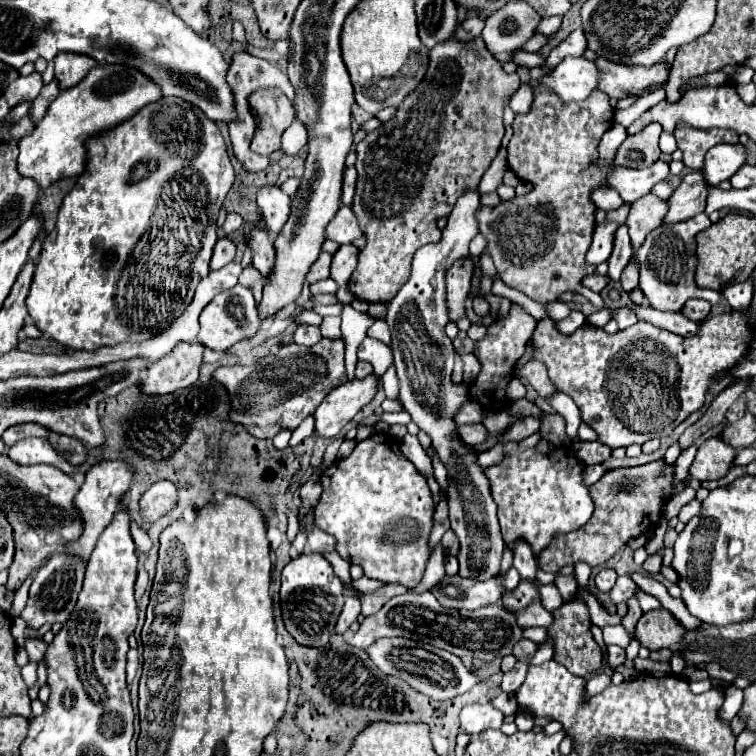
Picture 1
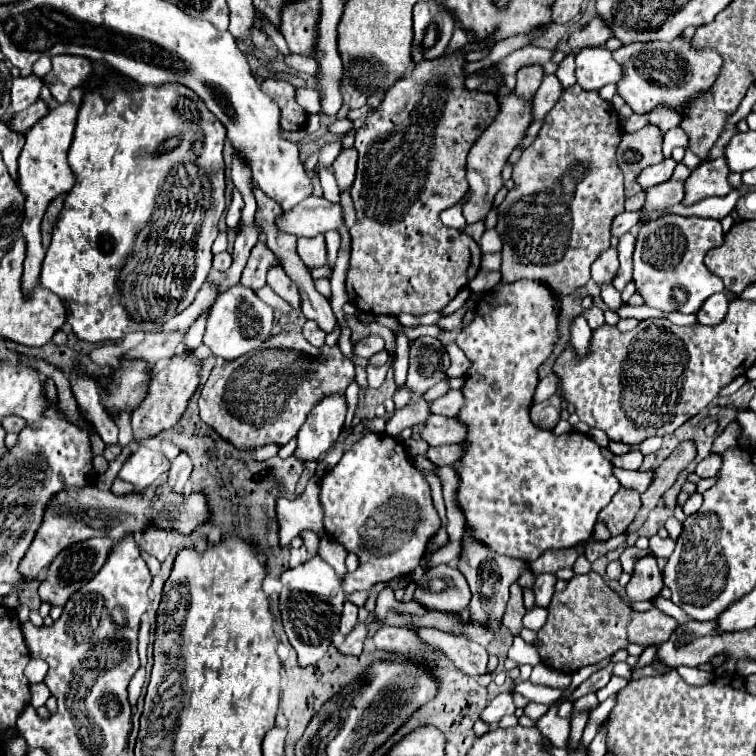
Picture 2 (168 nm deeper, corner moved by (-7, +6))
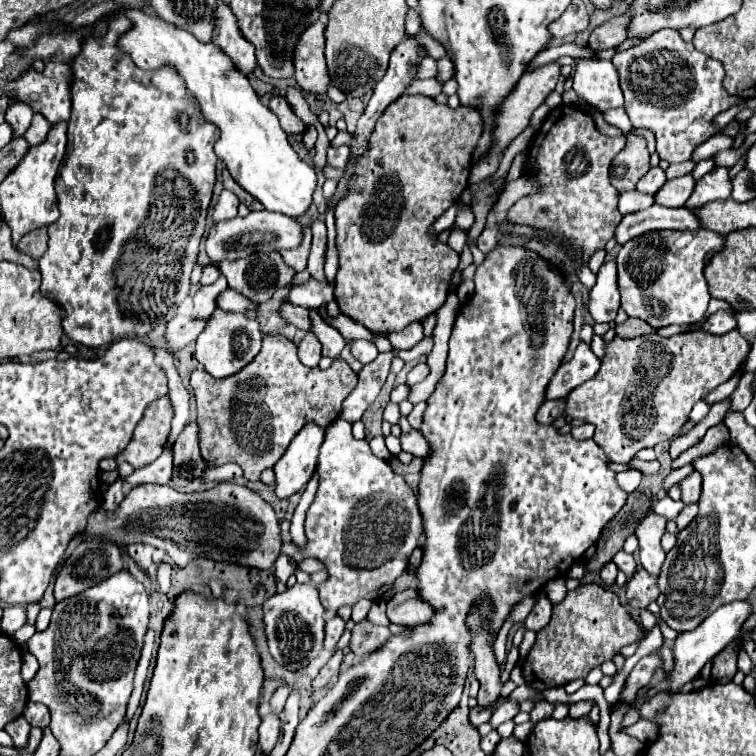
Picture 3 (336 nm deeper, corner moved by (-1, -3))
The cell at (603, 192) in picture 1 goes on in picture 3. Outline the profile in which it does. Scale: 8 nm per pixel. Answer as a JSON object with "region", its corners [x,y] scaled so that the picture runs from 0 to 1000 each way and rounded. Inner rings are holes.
{"region":[[[837,251],[837,254],[824,254],[821,262],[819,262],[819,280],[821,280],[821,283],[832,283],[832,280],[840,280],[840,278],[858,275],[861,270],[864,270],[864,259],[848,257],[848,254],[843,254],[843,251]]]}

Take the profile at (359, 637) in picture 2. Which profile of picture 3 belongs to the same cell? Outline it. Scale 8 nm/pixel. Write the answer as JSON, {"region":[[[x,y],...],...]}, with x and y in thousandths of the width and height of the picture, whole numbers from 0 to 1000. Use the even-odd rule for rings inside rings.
{"region":[[[443,860],[443,865],[435,870],[435,876],[422,886],[422,892],[414,897],[414,913],[422,913],[427,907],[433,907],[440,897],[448,894],[451,886],[451,876],[454,876],[454,860]]]}

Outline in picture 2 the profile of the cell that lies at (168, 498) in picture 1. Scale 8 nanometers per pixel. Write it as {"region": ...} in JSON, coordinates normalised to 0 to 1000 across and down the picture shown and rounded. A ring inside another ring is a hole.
{"region":[[[237,599],[229,610],[226,610],[226,620],[224,620],[224,636],[221,636],[221,647],[229,652],[242,652],[242,642],[247,639],[250,628],[253,628],[255,612],[250,607],[247,599]]]}

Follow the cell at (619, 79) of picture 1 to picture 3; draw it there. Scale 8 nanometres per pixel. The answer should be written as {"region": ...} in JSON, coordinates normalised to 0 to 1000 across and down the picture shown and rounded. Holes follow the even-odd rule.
{"region":[[[874,40],[848,58],[816,69],[808,79],[821,103],[827,146],[837,169],[856,169],[869,180],[869,204],[882,214],[906,214],[917,198],[946,177],[943,156],[983,130],[964,127],[956,116],[959,93],[951,79],[906,56],[896,40]]]}

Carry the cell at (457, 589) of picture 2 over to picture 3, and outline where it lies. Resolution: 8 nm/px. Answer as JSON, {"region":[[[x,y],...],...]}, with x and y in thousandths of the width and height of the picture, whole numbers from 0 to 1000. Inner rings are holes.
{"region":[[[538,778],[525,783],[512,799],[512,817],[520,825],[533,828],[554,828],[565,825],[575,815],[575,804],[565,799],[552,778]]]}

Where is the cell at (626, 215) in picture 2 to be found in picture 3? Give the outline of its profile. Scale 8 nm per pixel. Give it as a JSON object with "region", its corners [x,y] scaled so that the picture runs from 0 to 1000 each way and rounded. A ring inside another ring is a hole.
{"region":[[[858,272],[853,278],[824,286],[819,299],[813,302],[816,323],[827,323],[829,317],[848,312],[861,304],[925,304],[930,302],[925,286],[906,272],[901,275],[880,275],[880,272]]]}

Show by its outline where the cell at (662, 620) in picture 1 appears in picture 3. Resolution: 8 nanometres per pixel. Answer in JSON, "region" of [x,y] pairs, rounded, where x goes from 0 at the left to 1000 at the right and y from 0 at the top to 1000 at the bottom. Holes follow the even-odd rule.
{"region":[[[769,772],[761,780],[753,780],[745,796],[731,802],[729,823],[710,836],[710,847],[689,878],[694,902],[710,915],[718,915],[731,907],[747,907],[750,902],[755,902],[761,897],[774,897],[784,884],[795,881],[800,873],[808,873],[813,865],[819,865],[819,860],[824,854],[845,849],[851,841],[853,841],[851,828],[845,823],[840,823],[832,815],[832,810],[819,799],[816,786],[800,780],[790,772]]]}

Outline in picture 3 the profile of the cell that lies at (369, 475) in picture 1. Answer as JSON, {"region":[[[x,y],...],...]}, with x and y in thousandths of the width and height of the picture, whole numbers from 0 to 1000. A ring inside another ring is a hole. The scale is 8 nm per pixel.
{"region":[[[446,553],[440,561],[435,561],[435,566],[430,566],[430,585],[422,598],[419,627],[422,648],[417,653],[411,672],[406,675],[403,688],[406,722],[401,730],[396,730],[388,717],[377,717],[372,730],[377,730],[393,743],[398,743],[406,735],[430,743],[435,767],[422,775],[422,791],[433,807],[446,810],[451,802],[467,802],[478,791],[499,794],[538,754],[544,730],[562,714],[560,683],[552,669],[552,651],[538,643],[530,627],[517,622],[512,608],[499,606],[491,598],[485,582],[470,582],[464,577],[464,561],[454,553]]]}

